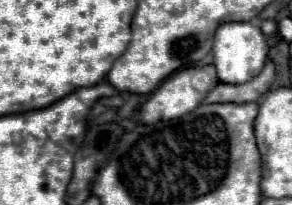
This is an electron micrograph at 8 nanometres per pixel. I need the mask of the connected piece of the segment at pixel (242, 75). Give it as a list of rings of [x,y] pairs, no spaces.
[[[224,22],[216,30],[212,56],[214,56],[214,66],[216,66],[220,82],[242,84],[252,80],[264,68],[268,58],[268,42],[262,30],[250,22]]]

